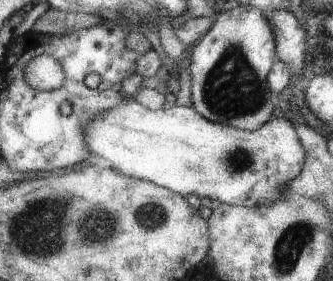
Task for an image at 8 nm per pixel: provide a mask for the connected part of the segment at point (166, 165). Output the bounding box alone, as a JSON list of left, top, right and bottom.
[83,97,307,207]

